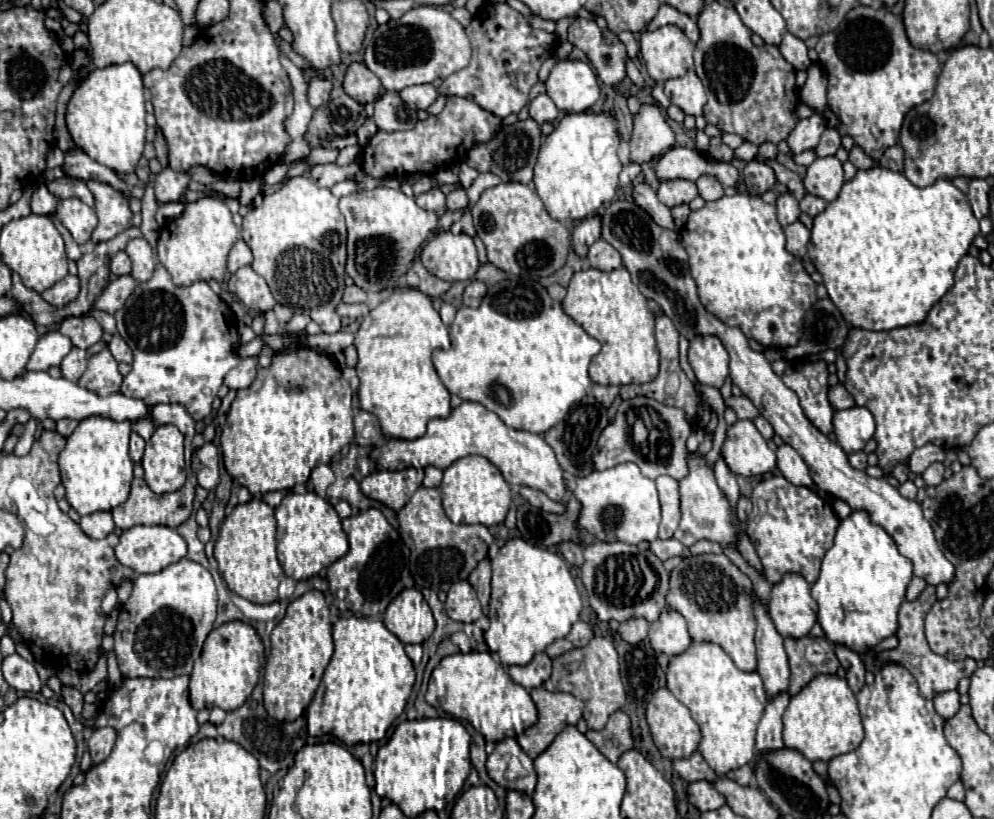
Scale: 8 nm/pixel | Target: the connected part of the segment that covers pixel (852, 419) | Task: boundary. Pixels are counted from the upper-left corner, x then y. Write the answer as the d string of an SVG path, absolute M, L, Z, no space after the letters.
M860 406L834 412L836 440L846 454L858 452L874 436L874 416Z

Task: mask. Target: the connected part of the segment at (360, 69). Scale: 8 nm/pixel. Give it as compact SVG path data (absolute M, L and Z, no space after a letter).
M352 62L346 70L344 76L344 90L348 96L352 96L354 100L368 104L376 98L378 90L380 90L380 80L374 72L368 70L368 66L364 62Z

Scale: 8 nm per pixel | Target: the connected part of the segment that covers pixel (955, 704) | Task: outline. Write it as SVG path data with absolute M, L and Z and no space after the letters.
M952 690L952 692L942 692L942 694L938 694L938 696L934 698L934 706L936 706L936 712L938 712L944 720L948 720L948 718L952 718L952 716L958 712L958 708L960 708L960 696L958 696L956 690Z

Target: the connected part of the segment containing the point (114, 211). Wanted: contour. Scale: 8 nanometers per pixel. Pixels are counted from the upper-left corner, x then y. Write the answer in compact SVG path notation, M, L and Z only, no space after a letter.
M88 184L96 198L96 214L98 214L98 226L92 234L94 242L110 240L118 232L122 232L128 226L128 218L133 213L130 212L129 200L122 198L120 192L110 188L108 184Z

